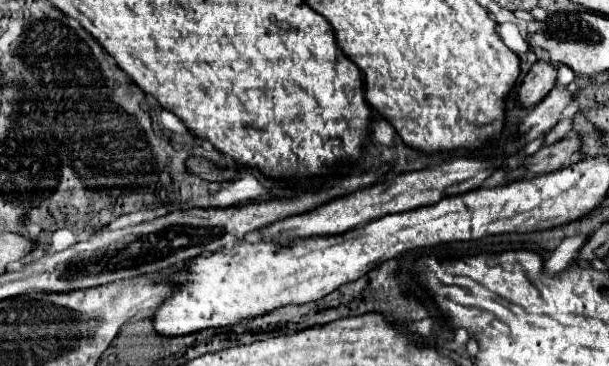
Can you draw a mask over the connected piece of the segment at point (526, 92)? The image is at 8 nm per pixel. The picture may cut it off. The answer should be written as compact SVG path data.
M537 61L523 79L523 85L519 89L519 101L523 105L537 105L557 85L557 73L559 69L551 63Z

